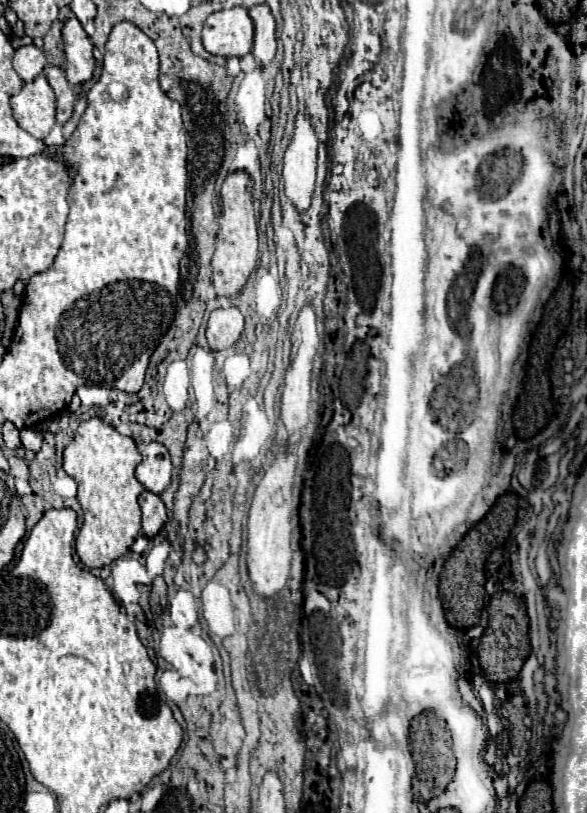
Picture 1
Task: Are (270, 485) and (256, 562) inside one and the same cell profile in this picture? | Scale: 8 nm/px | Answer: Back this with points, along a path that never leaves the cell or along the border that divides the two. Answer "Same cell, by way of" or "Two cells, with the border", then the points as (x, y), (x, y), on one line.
Same cell, by way of (257, 562)

